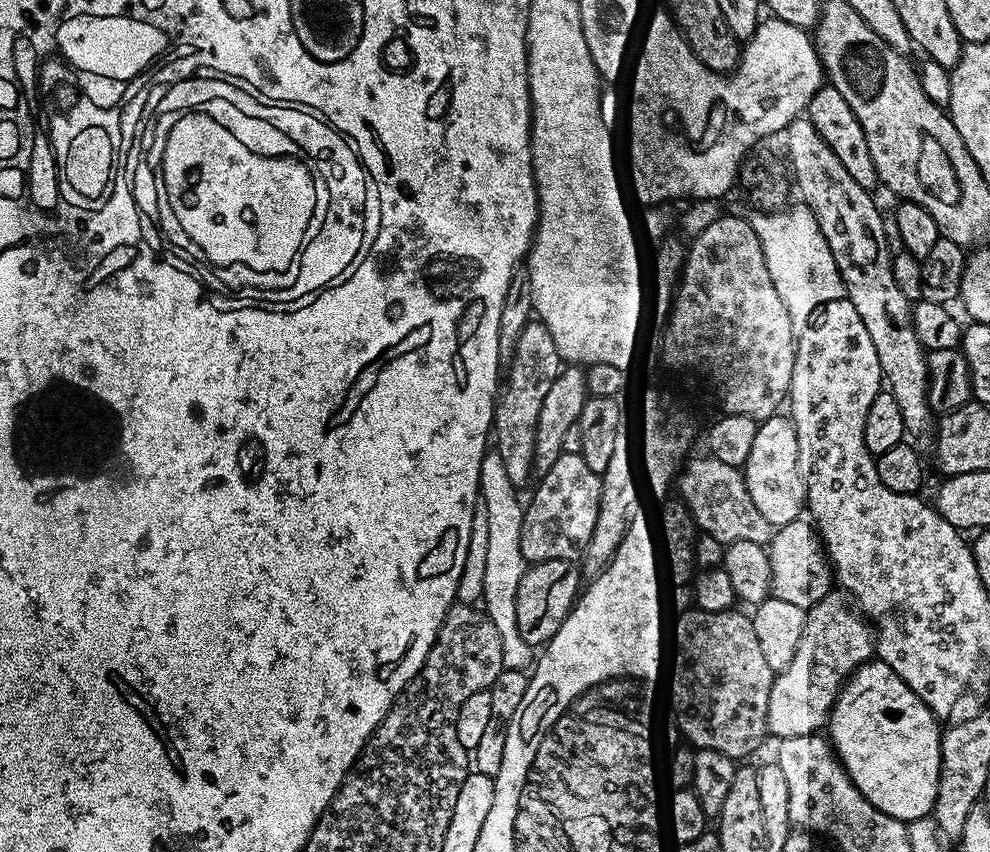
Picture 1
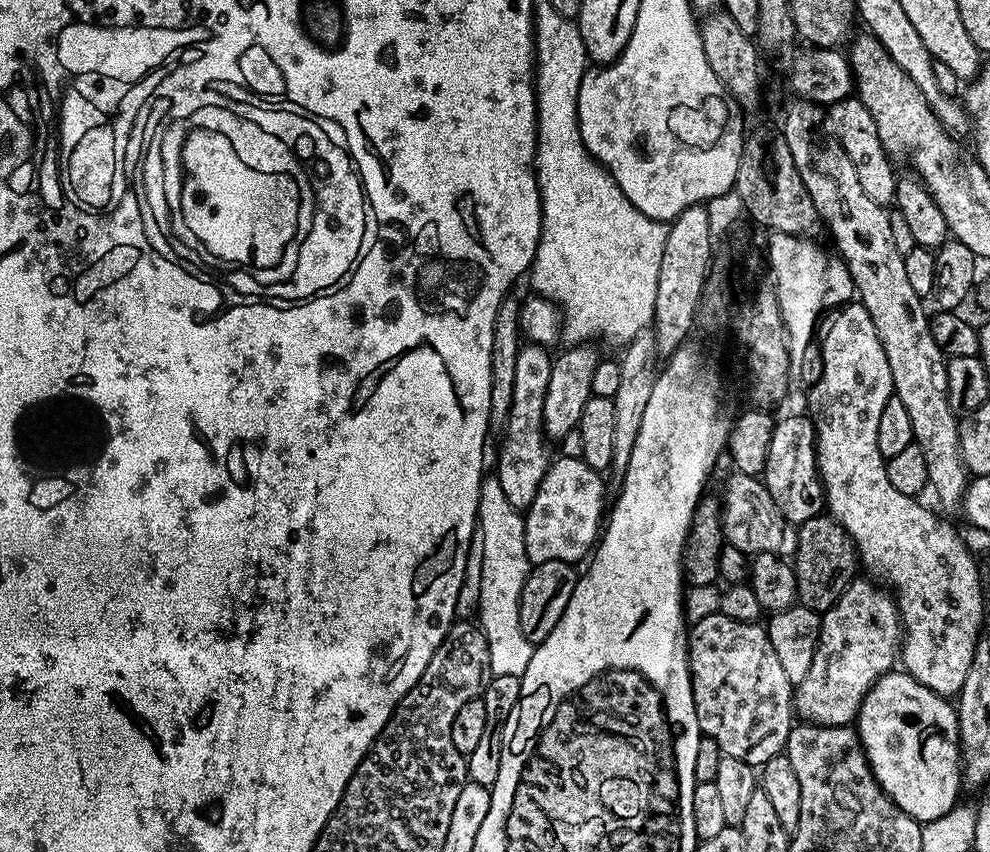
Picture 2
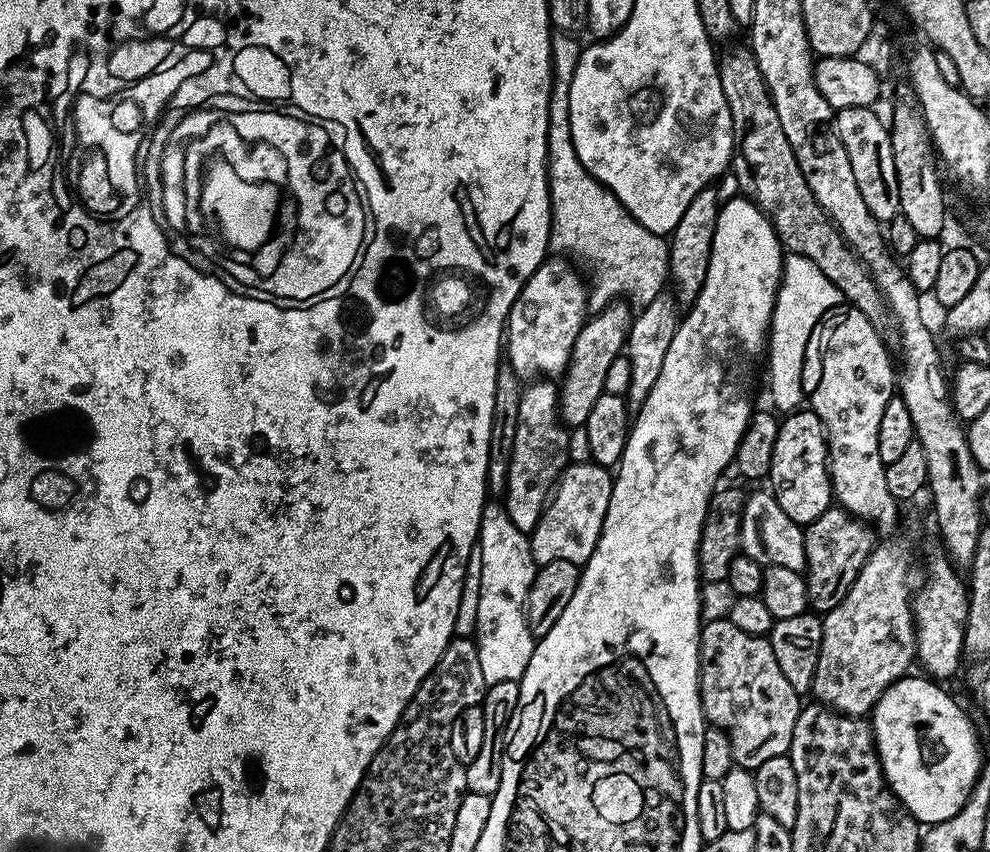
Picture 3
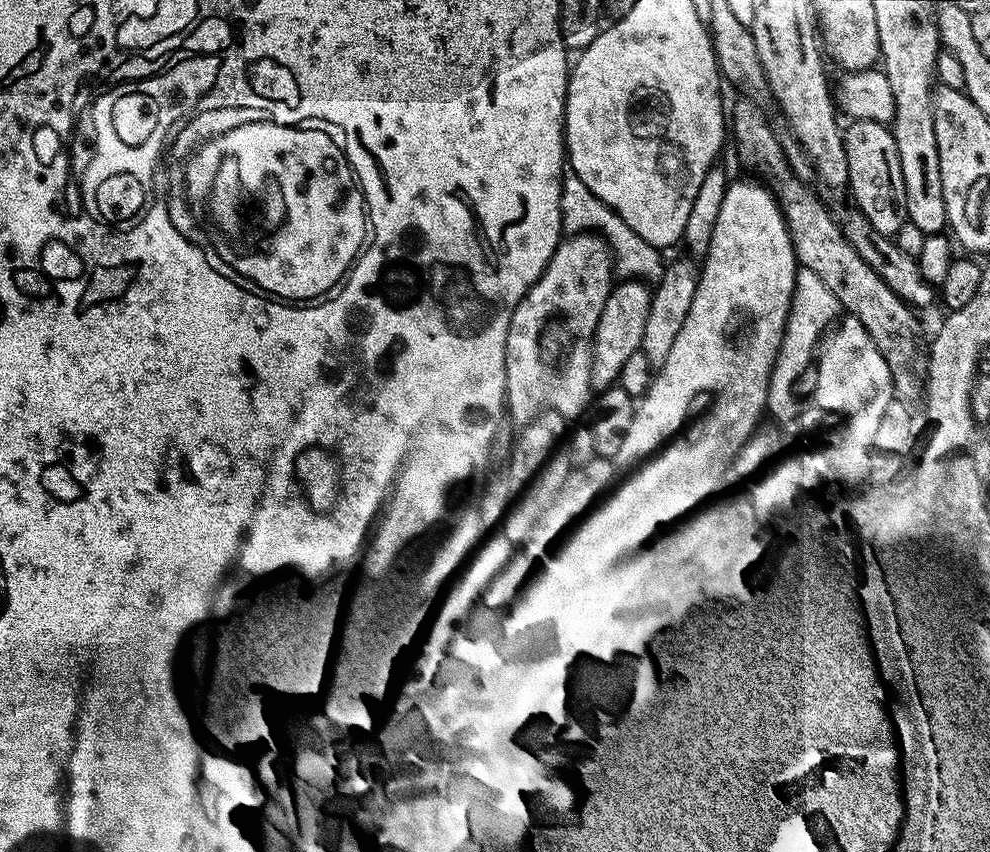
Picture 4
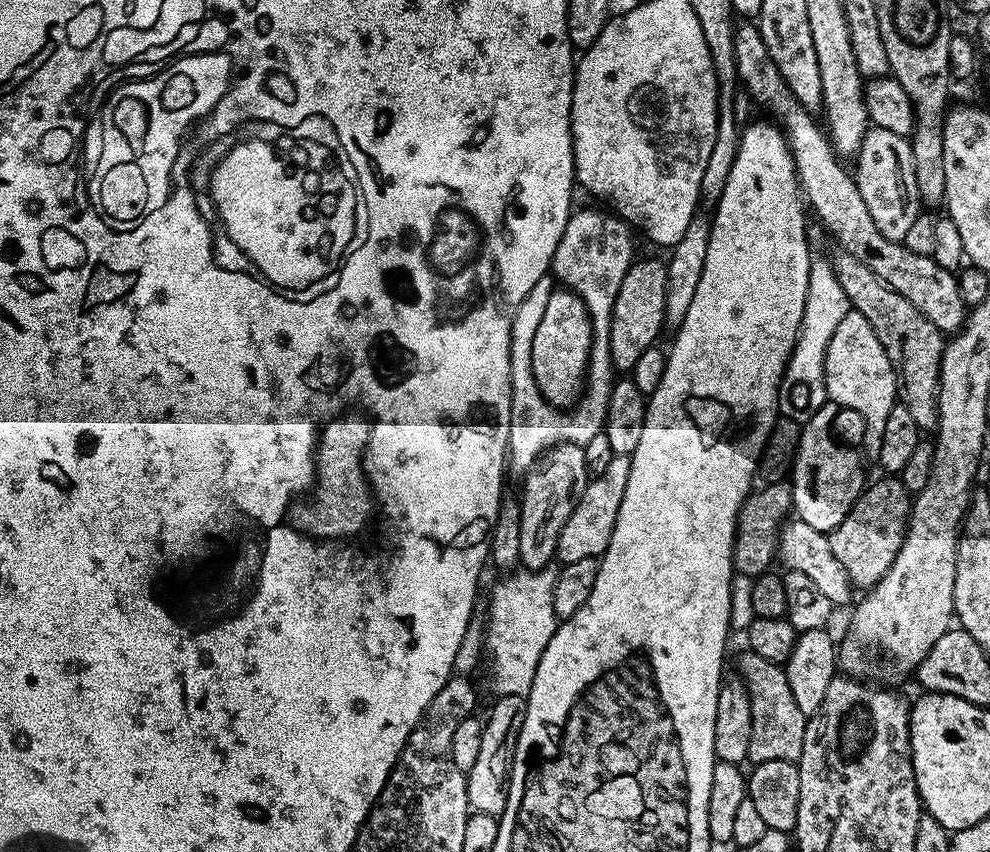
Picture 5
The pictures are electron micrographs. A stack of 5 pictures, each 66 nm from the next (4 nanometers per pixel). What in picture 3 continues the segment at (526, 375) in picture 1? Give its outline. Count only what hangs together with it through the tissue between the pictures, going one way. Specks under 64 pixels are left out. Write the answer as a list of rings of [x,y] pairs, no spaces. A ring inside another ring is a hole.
[[[536,378],[523,385],[518,402],[518,430],[514,430],[514,454],[510,454],[506,490],[502,493],[502,505],[511,522],[527,534],[532,533],[540,521],[538,508],[545,505],[540,498],[548,476],[562,466],[560,462],[570,462],[570,432],[560,418],[557,385],[551,382],[548,378]]]

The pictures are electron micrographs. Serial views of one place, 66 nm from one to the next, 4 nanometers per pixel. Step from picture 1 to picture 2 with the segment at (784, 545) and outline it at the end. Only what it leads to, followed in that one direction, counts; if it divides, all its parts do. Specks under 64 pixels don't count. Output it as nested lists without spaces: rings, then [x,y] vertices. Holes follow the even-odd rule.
[[[821,514],[810,518],[799,529],[796,537],[794,567],[796,569],[796,594],[799,603],[805,608],[821,614],[833,608],[836,597],[848,587],[849,577],[844,577],[851,570],[848,559],[854,556],[854,545],[846,530],[832,519],[831,515]],[[820,564],[832,576],[820,576]]]

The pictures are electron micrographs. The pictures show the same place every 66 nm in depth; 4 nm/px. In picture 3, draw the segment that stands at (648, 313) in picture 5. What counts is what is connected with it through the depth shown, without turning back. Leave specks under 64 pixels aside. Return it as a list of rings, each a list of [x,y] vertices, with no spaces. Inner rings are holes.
[[[613,302],[603,305],[596,317],[585,319],[580,325],[580,332],[576,339],[572,341],[572,356],[569,358],[568,367],[563,373],[561,383],[558,388],[558,405],[560,408],[560,418],[565,425],[572,430],[583,429],[586,418],[590,418],[590,410],[594,407],[594,402],[604,391],[606,373],[610,371],[610,366],[625,351],[628,342],[628,331],[632,329],[633,313],[627,312],[623,308],[625,305],[620,302]]]

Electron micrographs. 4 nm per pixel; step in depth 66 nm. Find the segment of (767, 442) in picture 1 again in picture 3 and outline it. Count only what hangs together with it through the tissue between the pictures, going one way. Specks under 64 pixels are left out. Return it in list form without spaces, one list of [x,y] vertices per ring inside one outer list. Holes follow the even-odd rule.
[[[797,410],[783,417],[778,430],[778,442],[774,442],[772,461],[767,479],[772,480],[770,491],[776,497],[778,506],[786,510],[792,521],[801,526],[812,524],[827,508],[833,507],[832,479],[828,473],[828,441],[824,431],[824,424],[818,414],[811,410]]]

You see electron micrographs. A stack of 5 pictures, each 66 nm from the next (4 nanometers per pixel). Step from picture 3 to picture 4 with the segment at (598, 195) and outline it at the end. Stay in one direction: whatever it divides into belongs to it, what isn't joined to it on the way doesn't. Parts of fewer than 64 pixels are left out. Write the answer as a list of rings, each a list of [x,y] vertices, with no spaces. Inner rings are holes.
[[[573,174],[565,175],[560,185],[560,223],[563,231],[568,234],[578,232],[594,232],[604,237],[612,248],[614,268],[621,277],[635,278],[645,282],[655,282],[660,279],[666,263],[661,249],[655,248],[646,242],[646,238],[640,238],[626,222],[606,202],[602,202],[582,178]]]

